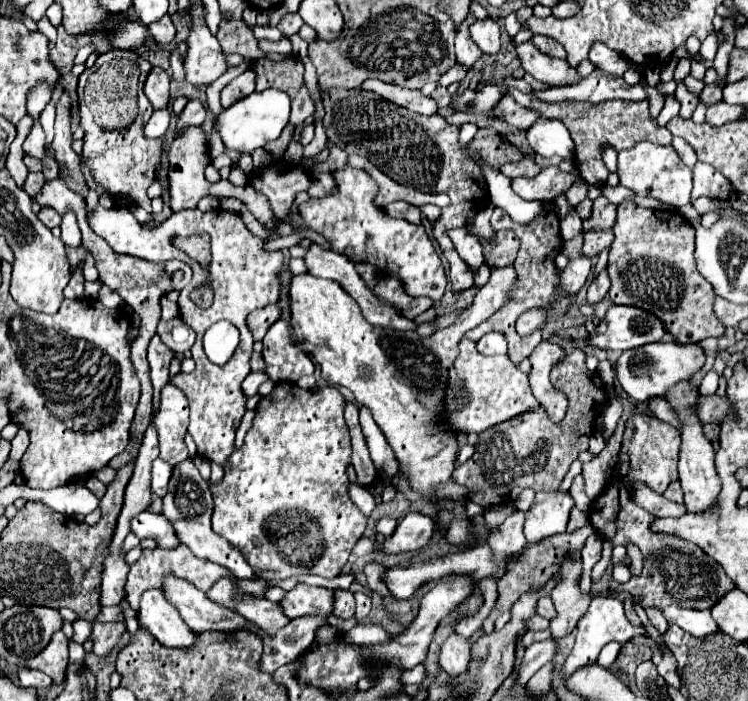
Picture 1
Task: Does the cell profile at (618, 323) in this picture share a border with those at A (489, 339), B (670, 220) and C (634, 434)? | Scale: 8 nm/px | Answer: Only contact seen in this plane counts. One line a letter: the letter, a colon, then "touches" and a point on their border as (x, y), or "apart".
A: apart
B: touches (648, 311)
C: apart

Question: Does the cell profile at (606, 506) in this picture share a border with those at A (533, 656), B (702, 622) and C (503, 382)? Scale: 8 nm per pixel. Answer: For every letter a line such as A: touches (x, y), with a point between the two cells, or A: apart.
A: apart
B: touches (685, 607)
C: apart

